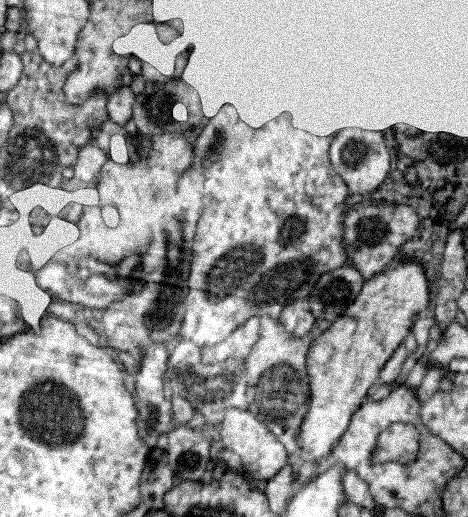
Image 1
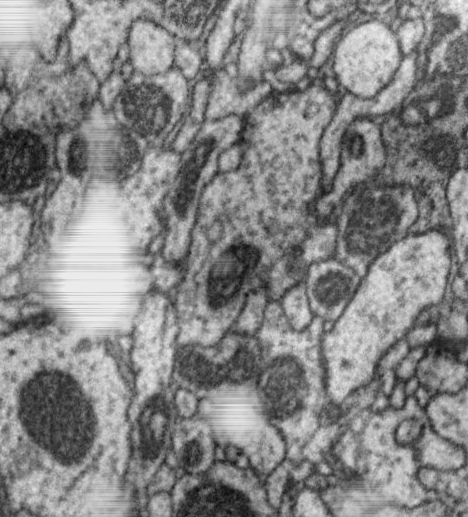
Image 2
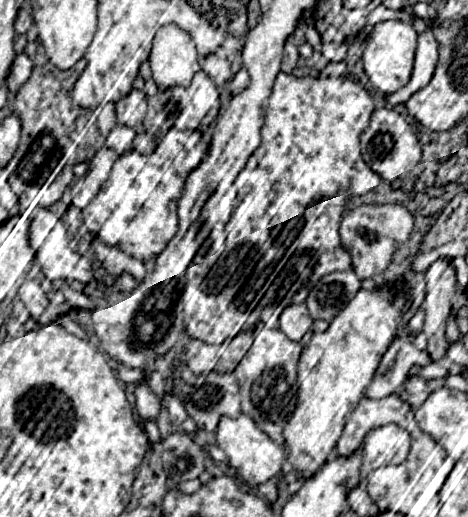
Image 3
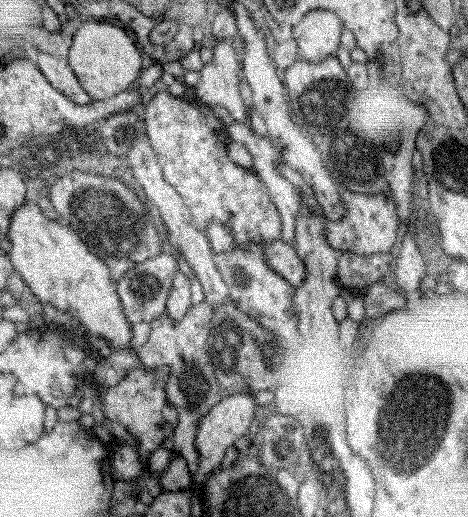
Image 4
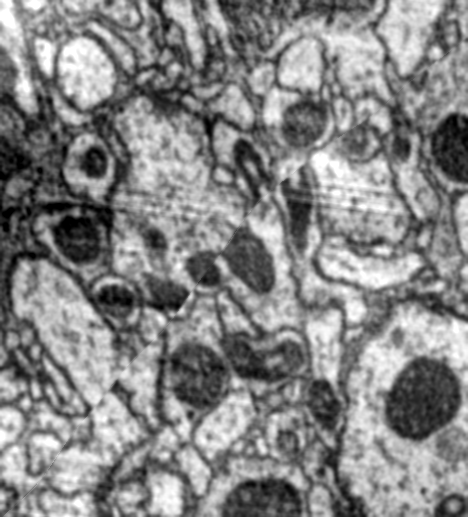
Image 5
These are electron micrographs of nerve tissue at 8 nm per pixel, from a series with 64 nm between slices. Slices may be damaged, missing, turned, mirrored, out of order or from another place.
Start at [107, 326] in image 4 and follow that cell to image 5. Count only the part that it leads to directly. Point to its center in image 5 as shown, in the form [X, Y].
[74, 336]

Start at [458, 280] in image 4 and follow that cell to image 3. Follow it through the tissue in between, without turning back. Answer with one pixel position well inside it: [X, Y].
[31, 296]

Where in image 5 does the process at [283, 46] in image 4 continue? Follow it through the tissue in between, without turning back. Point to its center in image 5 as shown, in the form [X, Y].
[262, 77]

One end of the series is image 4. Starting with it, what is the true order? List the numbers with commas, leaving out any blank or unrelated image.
4, 2, 5, 1, 3

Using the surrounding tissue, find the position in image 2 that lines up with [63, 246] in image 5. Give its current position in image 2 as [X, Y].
[390, 233]

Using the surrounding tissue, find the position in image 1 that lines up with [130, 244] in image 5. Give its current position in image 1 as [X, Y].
[314, 235]

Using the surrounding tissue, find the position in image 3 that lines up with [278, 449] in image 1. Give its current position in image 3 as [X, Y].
[270, 451]

